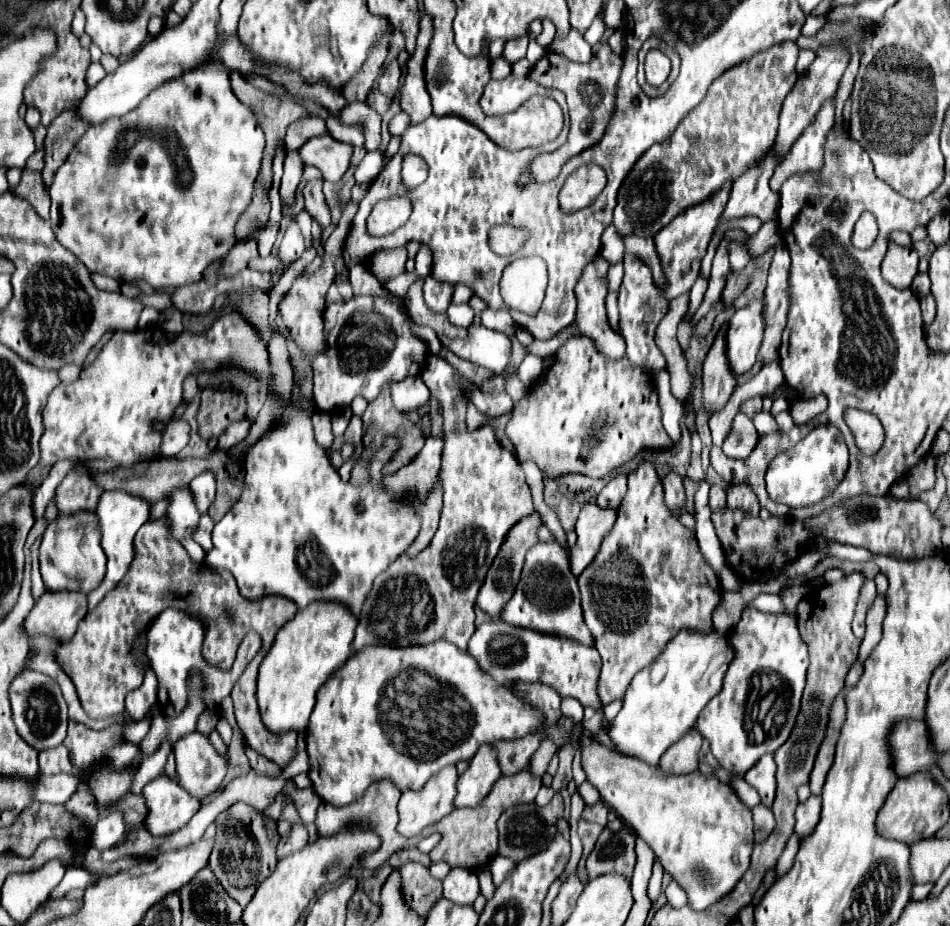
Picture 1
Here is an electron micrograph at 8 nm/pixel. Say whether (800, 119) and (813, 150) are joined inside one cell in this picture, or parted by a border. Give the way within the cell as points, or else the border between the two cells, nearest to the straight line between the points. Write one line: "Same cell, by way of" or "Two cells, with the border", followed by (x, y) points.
Two cells, with the border (775, 166), (781, 165), (785, 156), (792, 151), (792, 147), (800, 139), (801, 134), (816, 120), (817, 114), (827, 103), (827, 100), (834, 99)

